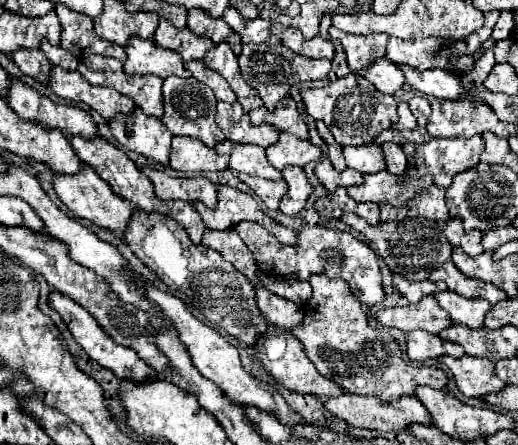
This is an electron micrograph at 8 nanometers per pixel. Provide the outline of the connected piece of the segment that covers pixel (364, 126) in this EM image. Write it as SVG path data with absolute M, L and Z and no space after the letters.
M350 72L348 76L338 78L336 82L330 82L324 88L304 88L300 90L300 96L306 104L308 114L314 120L322 120L340 146L370 144L382 130L398 122L394 96L380 94L376 86L372 86L356 72Z

